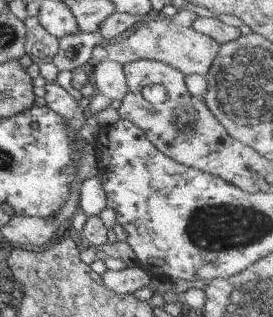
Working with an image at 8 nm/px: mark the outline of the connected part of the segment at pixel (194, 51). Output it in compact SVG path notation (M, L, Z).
M165 18L161 21L146 20L120 42L103 44L103 49L106 51L108 59L121 65L140 59L150 59L167 64L185 76L200 74L203 77L218 52L219 44L209 36L195 31L189 25L179 24Z

